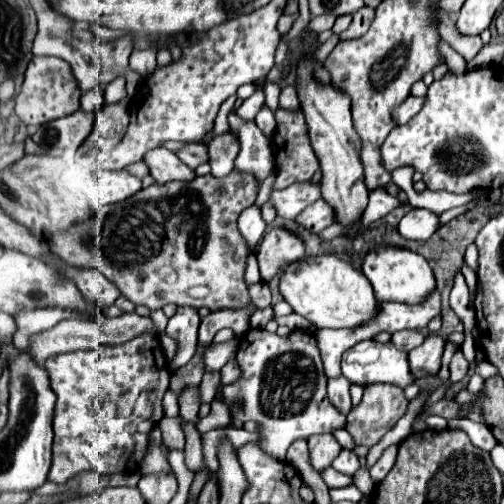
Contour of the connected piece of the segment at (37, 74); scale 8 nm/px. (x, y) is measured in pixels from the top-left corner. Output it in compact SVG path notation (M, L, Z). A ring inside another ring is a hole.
M34 57L24 73L20 93L14 97L14 111L26 125L42 125L58 117L72 115L80 109L80 89L70 71L70 65L56 57Z

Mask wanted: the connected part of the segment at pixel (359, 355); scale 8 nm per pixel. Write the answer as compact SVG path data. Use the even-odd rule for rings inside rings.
M362 341L348 349L342 357L342 373L350 383L392 383L406 387L412 383L408 355L392 343Z

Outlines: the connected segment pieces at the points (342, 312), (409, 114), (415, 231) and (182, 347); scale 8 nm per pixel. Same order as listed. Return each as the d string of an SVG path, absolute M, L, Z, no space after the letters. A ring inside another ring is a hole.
M318 255L296 265L288 265L280 275L280 293L292 305L294 313L306 317L314 327L354 329L380 315L380 305L370 281L350 263L344 263L334 255Z
M408 97L404 103L400 103L398 107L392 109L392 121L394 125L404 125L408 123L418 111L420 111L420 105L424 103L424 99L418 99L418 97Z
M412 209L398 223L398 233L410 241L426 241L438 229L438 215L426 209Z
M178 307L178 311L170 317L166 335L176 341L176 353L170 367L178 369L186 365L196 355L196 333L198 333L200 317L192 307Z

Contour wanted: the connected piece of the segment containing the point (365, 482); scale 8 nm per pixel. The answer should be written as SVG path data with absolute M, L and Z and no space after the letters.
M360 467L360 469L356 471L356 475L354 475L354 485L356 485L364 495L370 495L370 491L374 489L374 481L370 479L368 469Z

